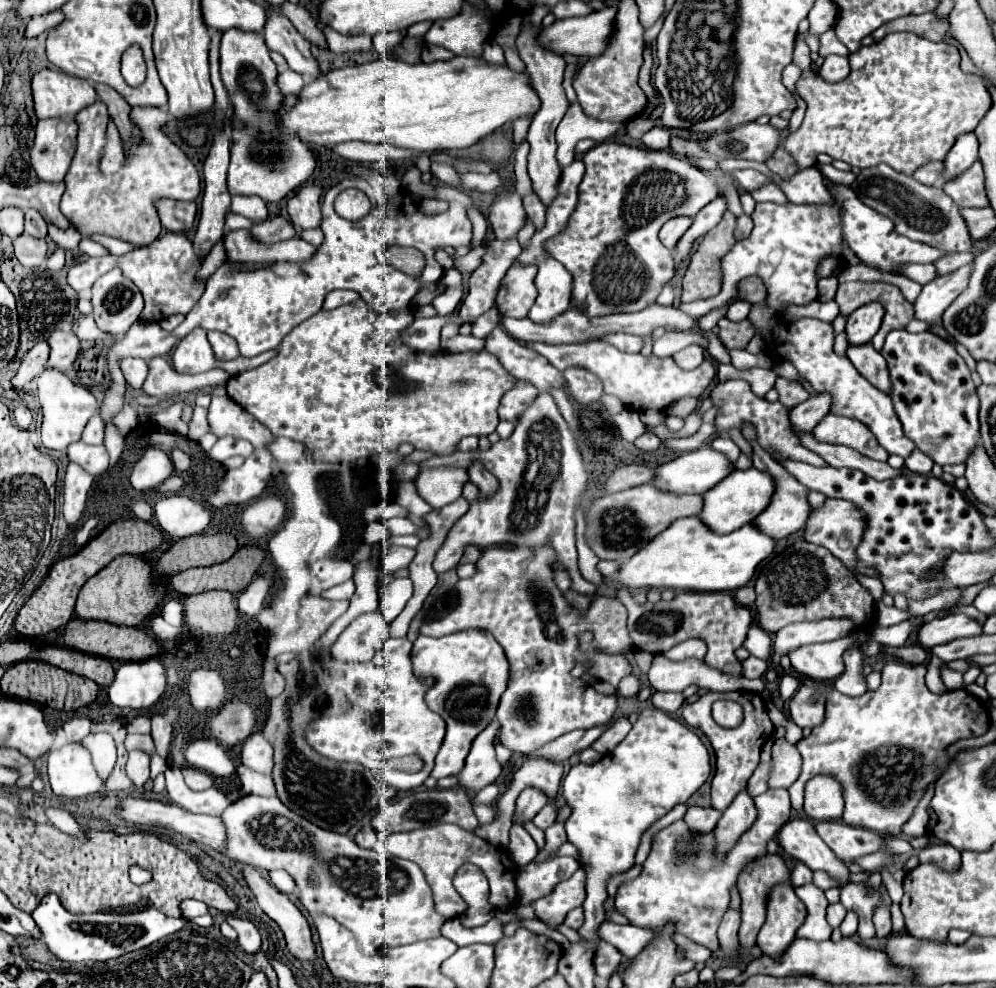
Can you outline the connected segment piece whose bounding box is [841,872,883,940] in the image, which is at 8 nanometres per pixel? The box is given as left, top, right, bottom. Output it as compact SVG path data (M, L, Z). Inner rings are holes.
M871 872L867 882L863 882L863 884L849 882L841 888L841 904L847 910L857 912L857 916L859 916L857 934L863 940L873 938L873 934L875 934L871 916L873 916L873 908L879 906L881 900L883 900L883 892L881 892L881 874L879 872Z

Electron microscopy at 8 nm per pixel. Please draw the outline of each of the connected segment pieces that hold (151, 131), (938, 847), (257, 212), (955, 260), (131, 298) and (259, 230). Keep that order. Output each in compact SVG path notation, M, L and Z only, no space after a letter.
M97 100L83 108L77 116L77 152L69 174L65 176L65 194L61 198L61 212L77 222L77 230L81 234L107 234L113 238L121 238L133 242L137 246L149 246L159 238L163 226L153 210L153 202L157 198L173 198L173 200L195 200L201 192L199 174L193 162L185 156L185 152L165 134L165 126L169 116L161 108L153 106L133 106L131 120L141 130L143 142L133 140L125 146L125 162L123 166L107 176L99 170L99 160L103 148L107 144L107 124L109 112L105 102Z
M929 844L923 850L919 850L919 862L937 862L937 866L945 870L957 870L961 856L959 850L949 844Z
M233 196L231 202L231 212L253 218L253 220L263 220L267 218L267 206L261 202L261 198L245 198L245 196Z
M965 252L965 254L945 254L941 256L941 260L935 262L935 268L937 268L937 274L947 274L947 272L953 272L957 270L959 266L963 266L965 262L971 262L975 258L973 252Z
M111 270L95 282L91 304L97 326L113 336L125 334L143 310L141 292L119 270Z
M279 216L269 218L267 222L263 222L259 226L253 226L249 232L261 244L275 244L275 242L283 242L283 240L289 240L295 236L293 224L285 218L279 218Z

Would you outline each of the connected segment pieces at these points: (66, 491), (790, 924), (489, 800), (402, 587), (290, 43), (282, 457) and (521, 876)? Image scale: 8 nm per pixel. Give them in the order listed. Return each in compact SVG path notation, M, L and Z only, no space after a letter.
M69 462L67 474L63 480L63 514L69 526L75 526L81 518L87 502L87 492L93 484L93 474L81 470L81 466Z
M777 886L777 890L769 894L767 920L757 936L757 946L761 952L773 960L779 960L795 940L795 932L805 922L805 916L805 904L797 898L793 886Z
M489 784L485 790L481 790L481 794L477 794L477 796L473 798L473 804L493 806L493 804L497 802L497 798L499 798L499 792L501 792L499 784Z
M393 578L379 592L379 608L377 610L387 624L397 618L397 614L405 608L411 594L413 594L413 584L409 578Z
M269 10L269 26L263 30L269 50L279 52L291 70L315 80L321 76L319 64L311 54L311 42L303 38L297 28L279 12Z
M275 438L269 448L273 450L273 456L279 462L297 462L301 458L307 458L305 446L289 438Z
M555 856L543 864L527 864L519 868L517 874L517 890L519 890L519 906L529 906L535 900L547 896L559 882L573 876L581 864L575 858Z

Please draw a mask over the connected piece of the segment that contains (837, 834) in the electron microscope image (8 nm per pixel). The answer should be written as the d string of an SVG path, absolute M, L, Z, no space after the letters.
M817 822L815 830L835 852L835 856L847 864L851 864L859 856L877 852L883 846L883 838L879 834L843 822Z

